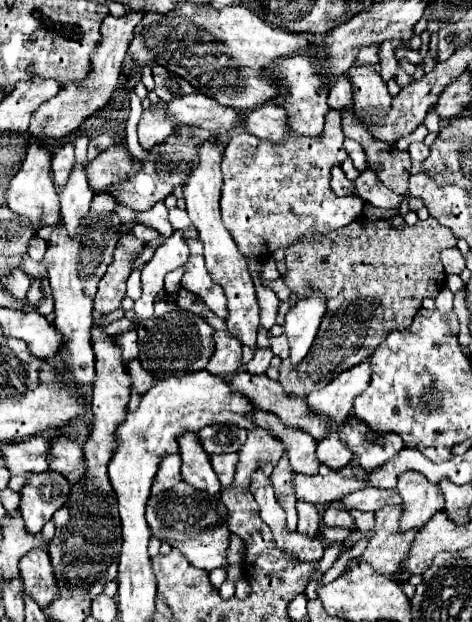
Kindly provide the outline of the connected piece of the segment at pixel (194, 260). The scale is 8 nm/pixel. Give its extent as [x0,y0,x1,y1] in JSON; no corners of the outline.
[180,257,228,319]

